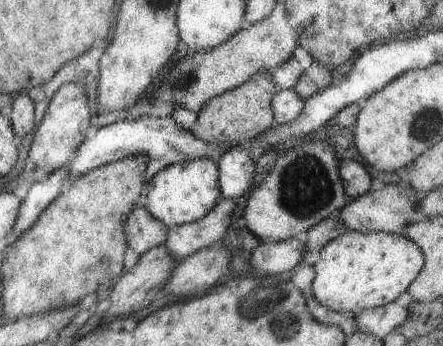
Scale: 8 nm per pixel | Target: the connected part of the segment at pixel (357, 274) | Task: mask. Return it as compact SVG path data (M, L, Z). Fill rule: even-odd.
M346 231L335 239L328 241L319 251L319 260L312 265L314 276L309 291L319 305L336 312L356 313L393 302L407 289L409 283L419 273L423 265L422 251L410 239L402 234L385 232Z

